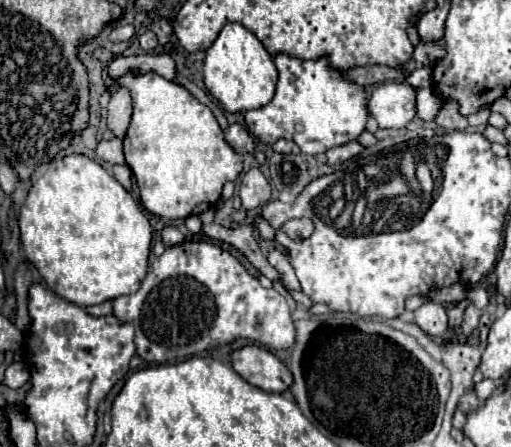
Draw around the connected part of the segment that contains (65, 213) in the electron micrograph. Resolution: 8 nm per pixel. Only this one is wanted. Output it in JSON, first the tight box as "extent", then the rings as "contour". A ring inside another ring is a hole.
{"extent":[18,154,152,308],"contour":[[[70,154],[50,162],[48,172],[30,188],[20,208],[18,226],[24,254],[46,280],[48,288],[56,290],[60,278],[58,296],[82,308],[102,304],[124,294],[134,294],[146,276],[152,226],[142,214],[138,202],[122,188],[122,184],[86,156]]]}

